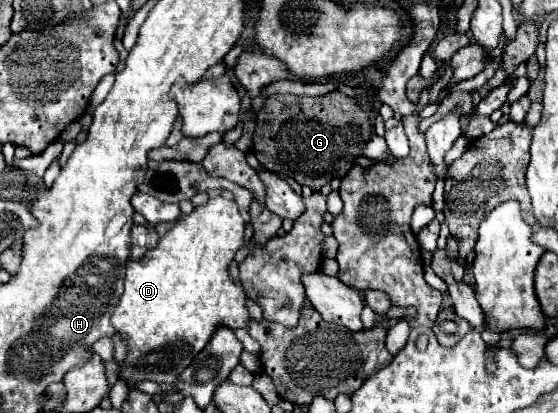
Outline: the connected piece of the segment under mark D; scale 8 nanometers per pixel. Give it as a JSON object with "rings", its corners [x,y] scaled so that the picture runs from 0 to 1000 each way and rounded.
{"rings":[[[385,477],[360,501],[349,501],[346,516],[332,521],[299,569],[289,574],[274,608],[263,608],[249,632],[228,637],[224,705],[199,763],[199,787],[231,835],[231,855],[213,884],[210,918],[220,918],[231,937],[253,923],[310,927],[310,918],[317,918],[317,908],[375,831],[392,792],[410,792],[421,801],[446,782],[439,705],[432,685],[414,680],[407,661],[418,617],[428,598],[435,598],[435,559],[439,540],[425,511],[421,487]]]}

